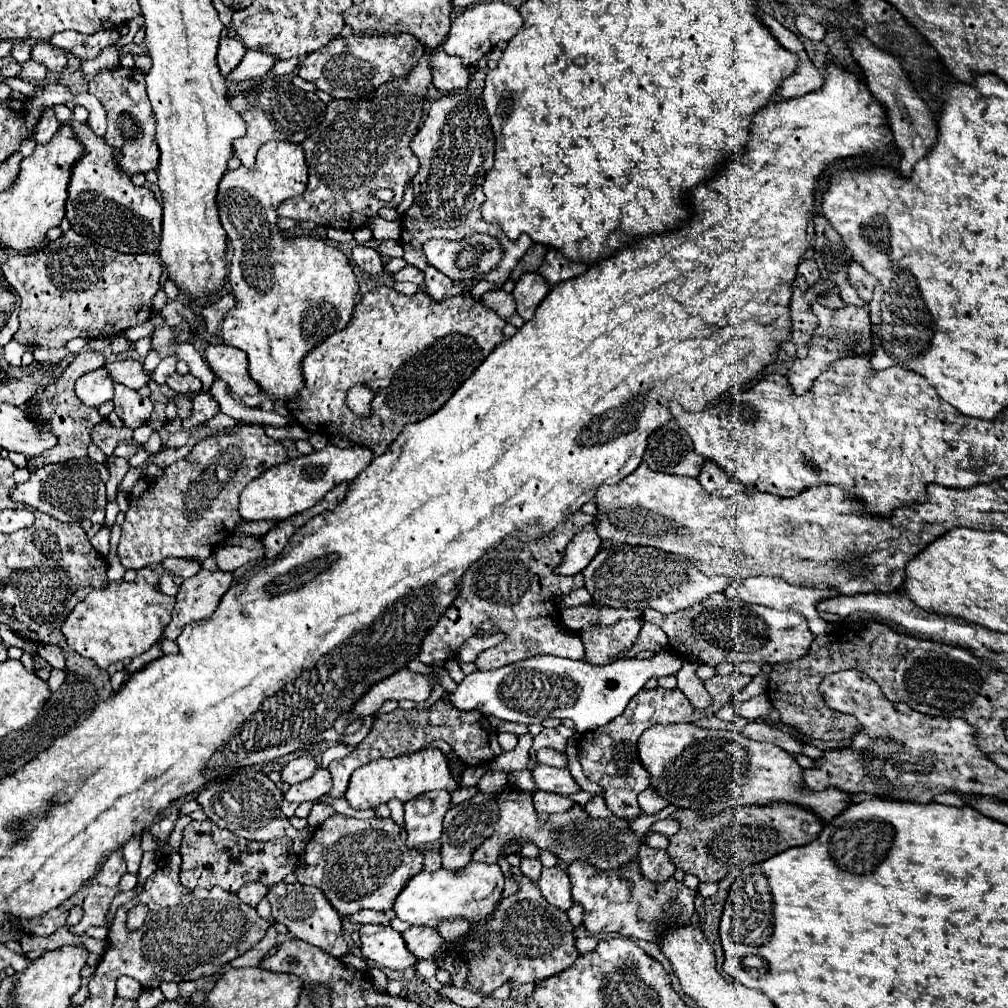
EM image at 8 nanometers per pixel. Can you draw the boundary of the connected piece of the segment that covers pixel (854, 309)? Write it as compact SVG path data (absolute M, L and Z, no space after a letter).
M814 300L810 304L814 316L818 318L816 334L824 338L836 338L842 332L854 332L854 334L870 334L872 322L870 322L870 308L864 306L852 306L846 304L844 308L828 308L822 300Z

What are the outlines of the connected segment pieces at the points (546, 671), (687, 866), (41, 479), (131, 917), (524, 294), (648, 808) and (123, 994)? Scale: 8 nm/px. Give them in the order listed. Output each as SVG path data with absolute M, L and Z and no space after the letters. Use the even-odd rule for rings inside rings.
M658 652L646 660L616 660L606 666L592 666L584 660L542 654L488 672L476 670L458 684L448 700L460 710L478 710L488 716L520 724L540 724L544 718L570 718L576 732L588 732L622 714L630 698L644 688L650 678L670 676L680 668L682 658L670 652Z
M772 802L766 806L738 806L720 814L704 816L696 810L678 810L672 814L682 822L682 828L676 836L670 838L668 854L676 868L682 868L686 874L698 876L702 882L720 882L730 864L740 868L768 860L778 852L784 852L792 846L802 846L812 840L822 830L822 820L790 802Z
M84 456L84 458L74 458L74 460L68 460L68 462L62 462L62 464L48 464L36 472L30 474L30 480L24 482L24 484L16 484L16 488L12 490L12 498L16 502L24 502L26 506L32 506L34 510L40 510L44 514L50 514L62 522L72 522L72 520L86 520L90 518L92 522L98 522L102 524L104 522L104 516L106 516L106 482L110 478L110 472L106 468L106 464L100 464L100 462L94 462L92 458Z
M138 904L138 906L134 906L134 908L128 912L128 922L126 922L126 926L128 926L128 928L140 928L140 926L144 924L146 916L148 916L148 906L146 906L146 904Z
M526 272L522 278L516 282L514 288L514 298L516 298L516 310L524 320L530 320L534 316L534 310L538 304L546 298L550 292L550 284L538 274L538 272Z
M646 788L642 794L638 794L638 804L646 814L656 814L668 806L668 800L658 796L658 792L654 788Z
M128 976L118 978L118 982L116 982L116 994L118 994L120 998L136 1000L140 992L142 992L142 986L140 986L136 980L132 980L132 978L128 978Z

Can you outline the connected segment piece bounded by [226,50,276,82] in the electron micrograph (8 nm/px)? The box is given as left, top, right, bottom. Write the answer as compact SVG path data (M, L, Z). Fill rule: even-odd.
M248 50L242 58L242 62L226 76L226 80L230 82L240 82L240 80L248 80L248 78L258 78L262 74L266 74L272 66L274 66L276 58L268 56L260 50Z

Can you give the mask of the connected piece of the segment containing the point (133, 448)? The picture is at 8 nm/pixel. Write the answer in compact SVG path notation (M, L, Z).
M130 439L129 441L122 440L115 448L113 455L115 455L116 457L130 458L136 452L142 449L144 449L144 446L136 443L133 439Z

